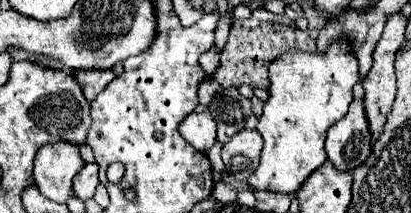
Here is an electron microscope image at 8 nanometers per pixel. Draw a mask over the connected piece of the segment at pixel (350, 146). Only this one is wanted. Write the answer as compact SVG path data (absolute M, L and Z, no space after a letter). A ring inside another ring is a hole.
M352 100L348 114L342 120L338 120L338 156L328 156L328 160L334 162L334 166L338 170L352 170L370 156L370 142L372 142L372 138L370 138L370 126L366 122L364 102Z

